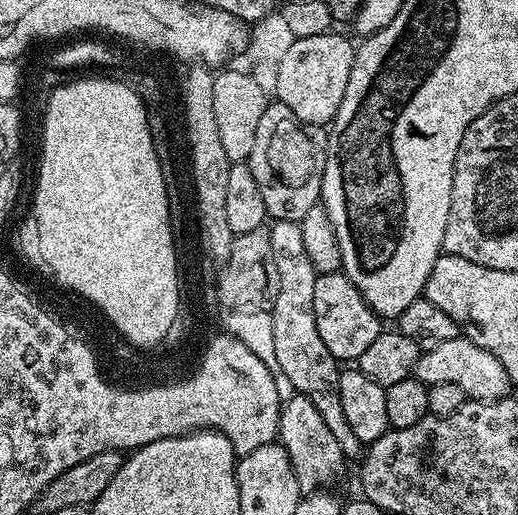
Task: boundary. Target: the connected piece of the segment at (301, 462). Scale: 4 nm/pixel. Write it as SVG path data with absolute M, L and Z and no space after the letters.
M298 394L282 401L279 410L279 434L278 443L283 445L289 454L289 462L293 466L293 474L297 474L300 493L318 492L326 489L343 472L343 460L345 453L333 438L329 426L321 419L321 413L314 408L309 398Z

